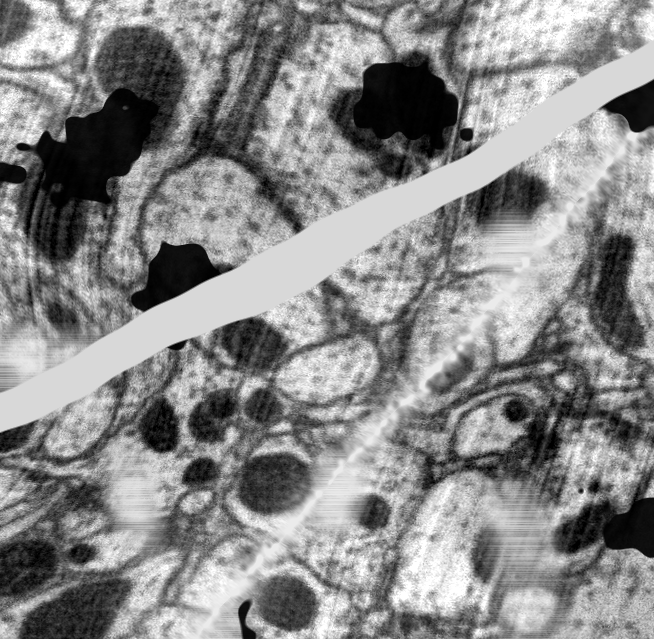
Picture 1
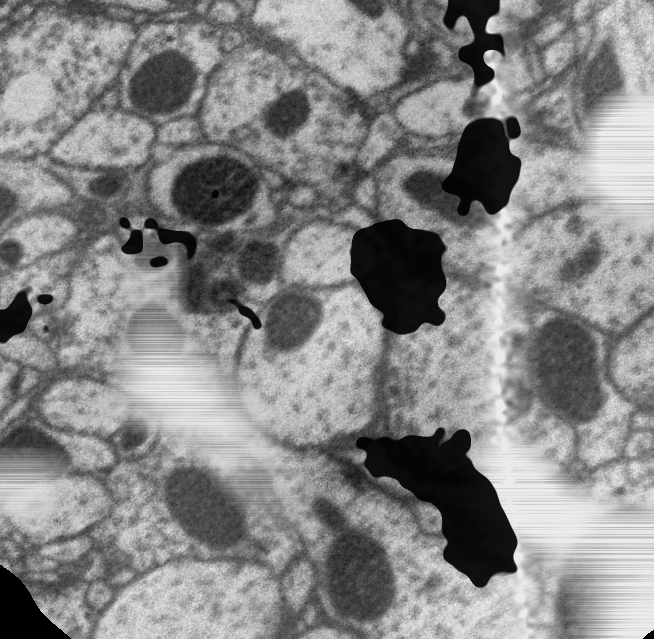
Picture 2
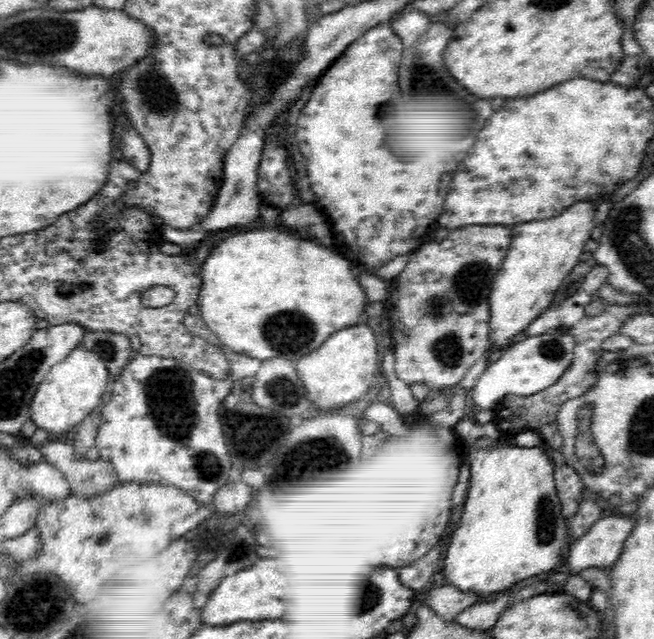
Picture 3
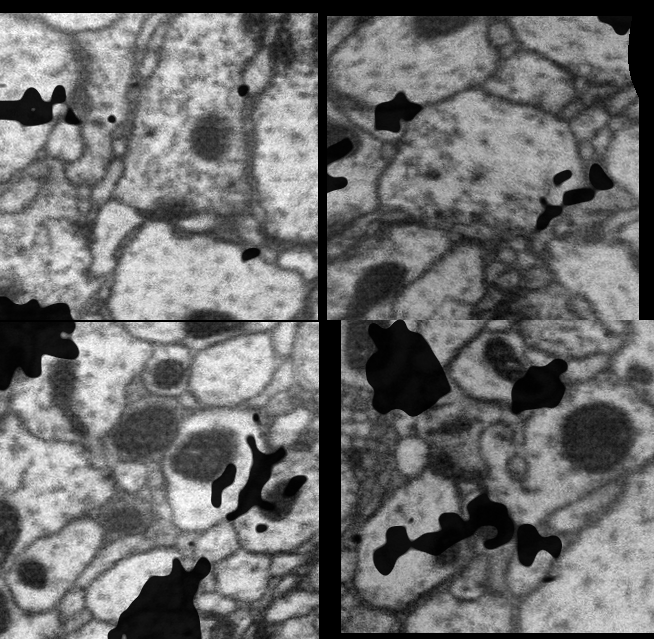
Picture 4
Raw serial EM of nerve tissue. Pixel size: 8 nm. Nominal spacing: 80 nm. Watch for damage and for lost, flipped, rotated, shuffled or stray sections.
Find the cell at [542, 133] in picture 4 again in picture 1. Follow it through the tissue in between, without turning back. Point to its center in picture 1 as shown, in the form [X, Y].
[530, 169]

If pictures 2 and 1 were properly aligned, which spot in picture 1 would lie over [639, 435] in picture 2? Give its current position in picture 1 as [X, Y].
[436, 5]

